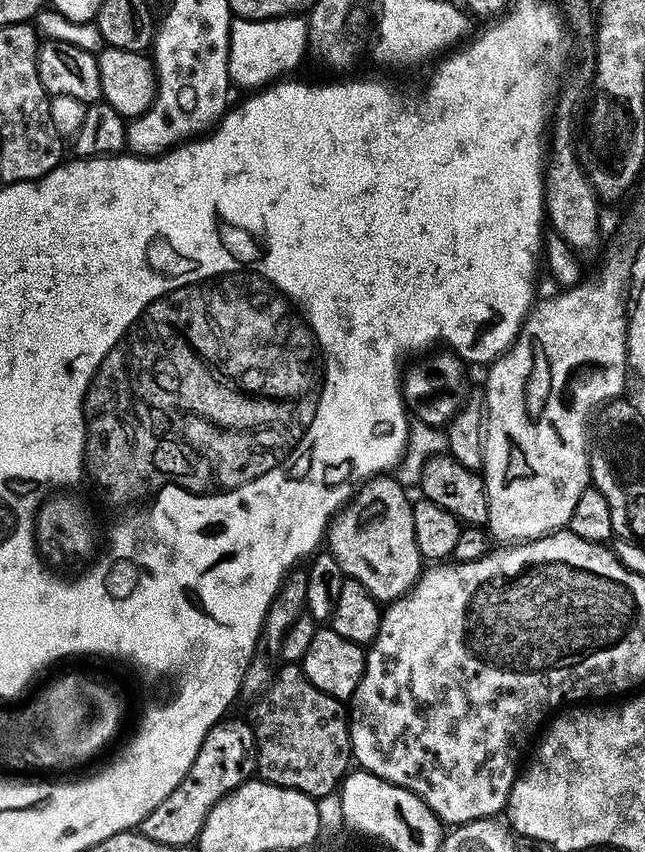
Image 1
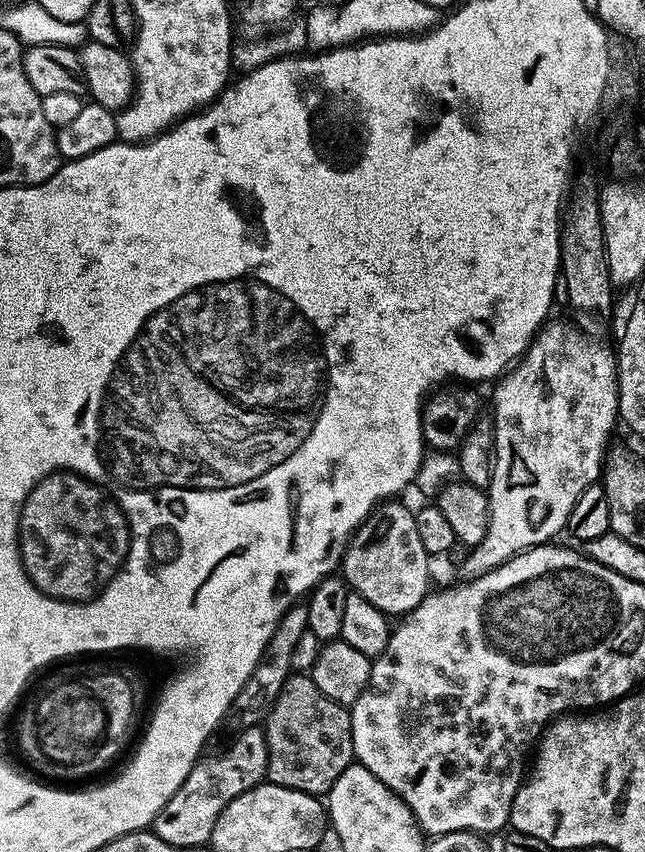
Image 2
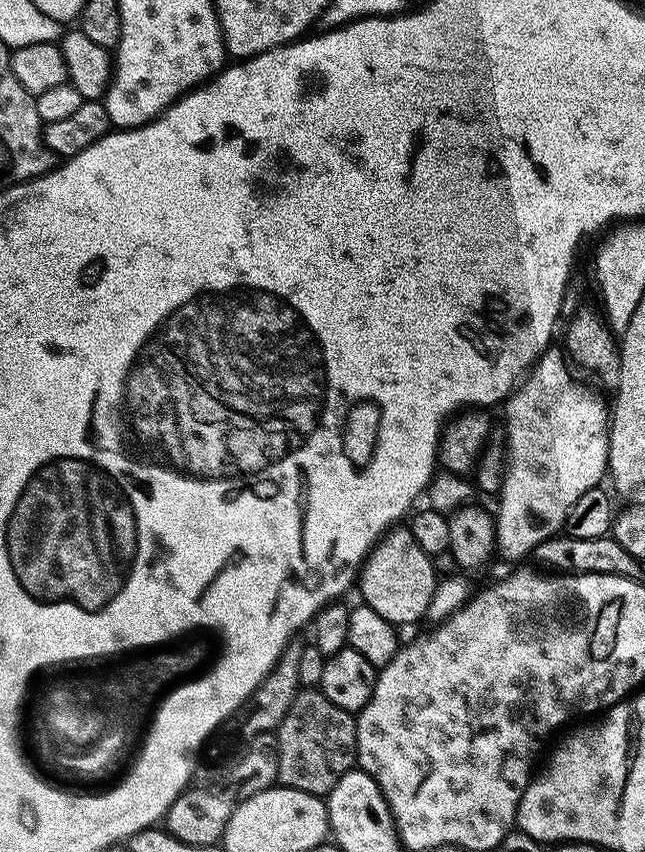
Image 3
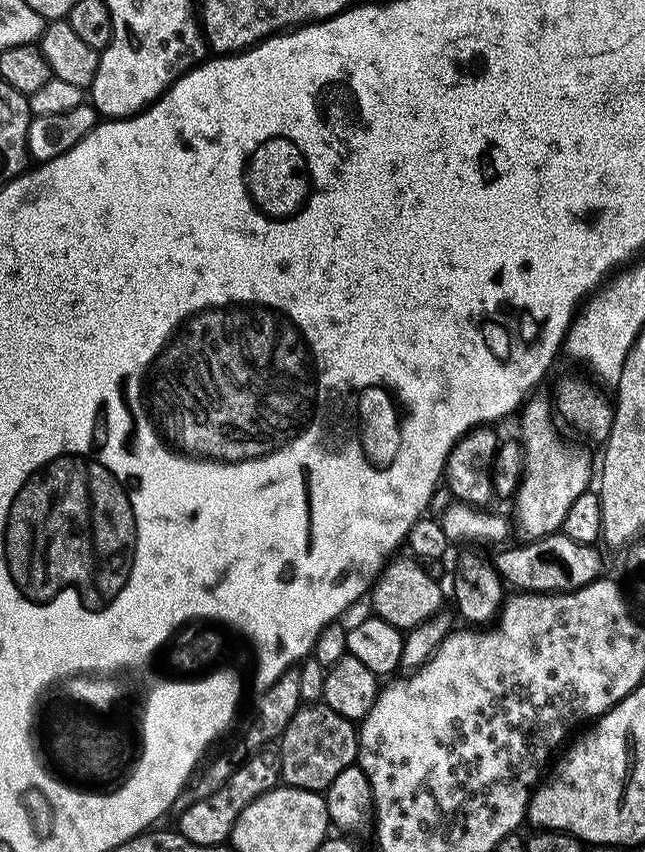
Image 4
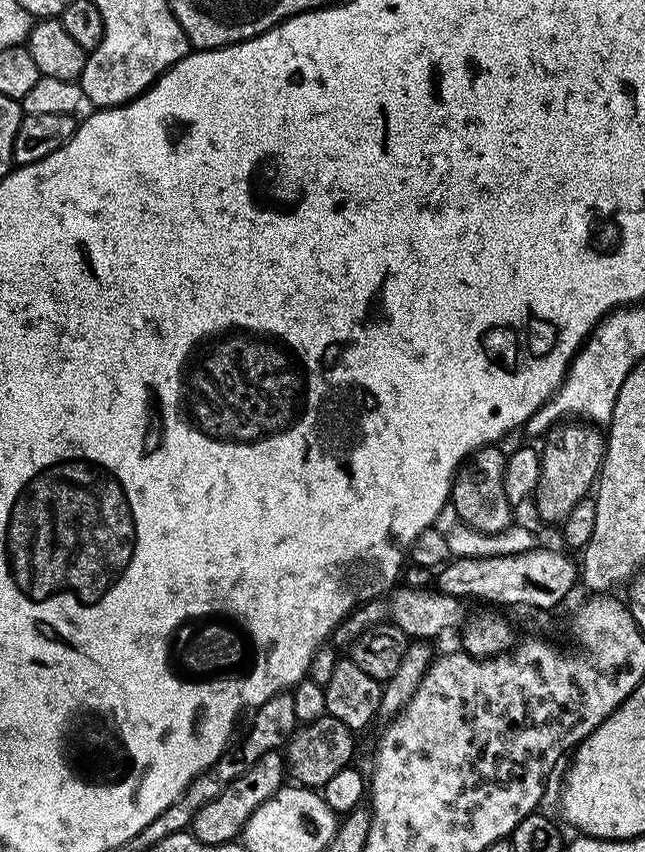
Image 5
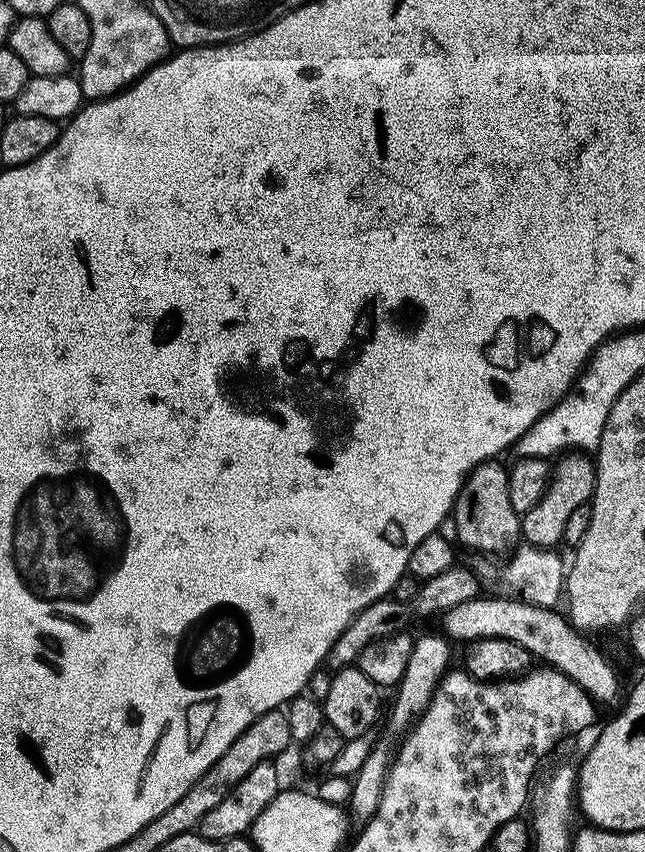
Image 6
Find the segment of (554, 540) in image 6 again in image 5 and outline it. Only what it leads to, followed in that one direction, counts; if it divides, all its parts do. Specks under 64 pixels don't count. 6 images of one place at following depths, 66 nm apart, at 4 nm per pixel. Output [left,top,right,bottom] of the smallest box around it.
[534,422,606,525]

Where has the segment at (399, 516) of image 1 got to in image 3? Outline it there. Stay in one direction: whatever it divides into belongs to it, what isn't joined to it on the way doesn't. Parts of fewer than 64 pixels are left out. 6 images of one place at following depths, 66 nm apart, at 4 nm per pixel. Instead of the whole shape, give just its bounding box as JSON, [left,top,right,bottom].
[358,526,437,626]

